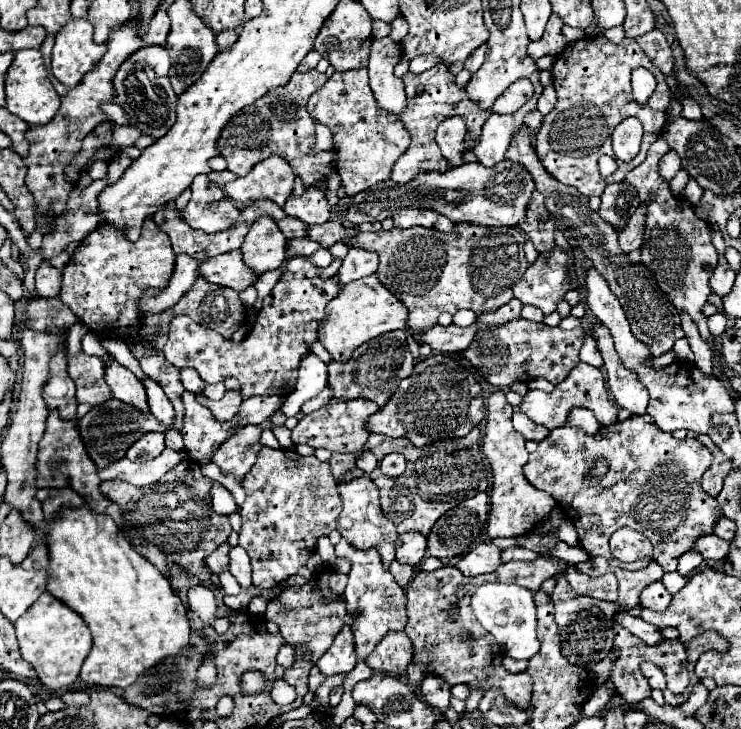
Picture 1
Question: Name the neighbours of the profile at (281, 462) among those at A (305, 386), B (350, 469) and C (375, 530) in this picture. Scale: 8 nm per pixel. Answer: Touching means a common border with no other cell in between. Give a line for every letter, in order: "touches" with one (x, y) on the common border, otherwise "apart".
A: apart
B: touches (331, 471)
C: touches (341, 503)

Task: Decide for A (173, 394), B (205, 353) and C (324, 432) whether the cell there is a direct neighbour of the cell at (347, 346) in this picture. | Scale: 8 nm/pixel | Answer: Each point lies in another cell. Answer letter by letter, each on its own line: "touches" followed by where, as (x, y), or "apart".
A: apart
B: touches (324, 311)
C: apart

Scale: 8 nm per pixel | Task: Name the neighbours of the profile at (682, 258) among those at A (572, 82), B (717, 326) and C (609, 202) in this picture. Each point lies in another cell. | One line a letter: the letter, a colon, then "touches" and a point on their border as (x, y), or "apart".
A: touches (644, 160)
B: touches (710, 331)
C: touches (635, 188)

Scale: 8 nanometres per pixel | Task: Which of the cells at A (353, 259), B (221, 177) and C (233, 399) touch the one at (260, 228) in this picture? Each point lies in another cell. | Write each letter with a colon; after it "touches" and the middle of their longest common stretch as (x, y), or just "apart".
A: apart
B: apart
C: apart

